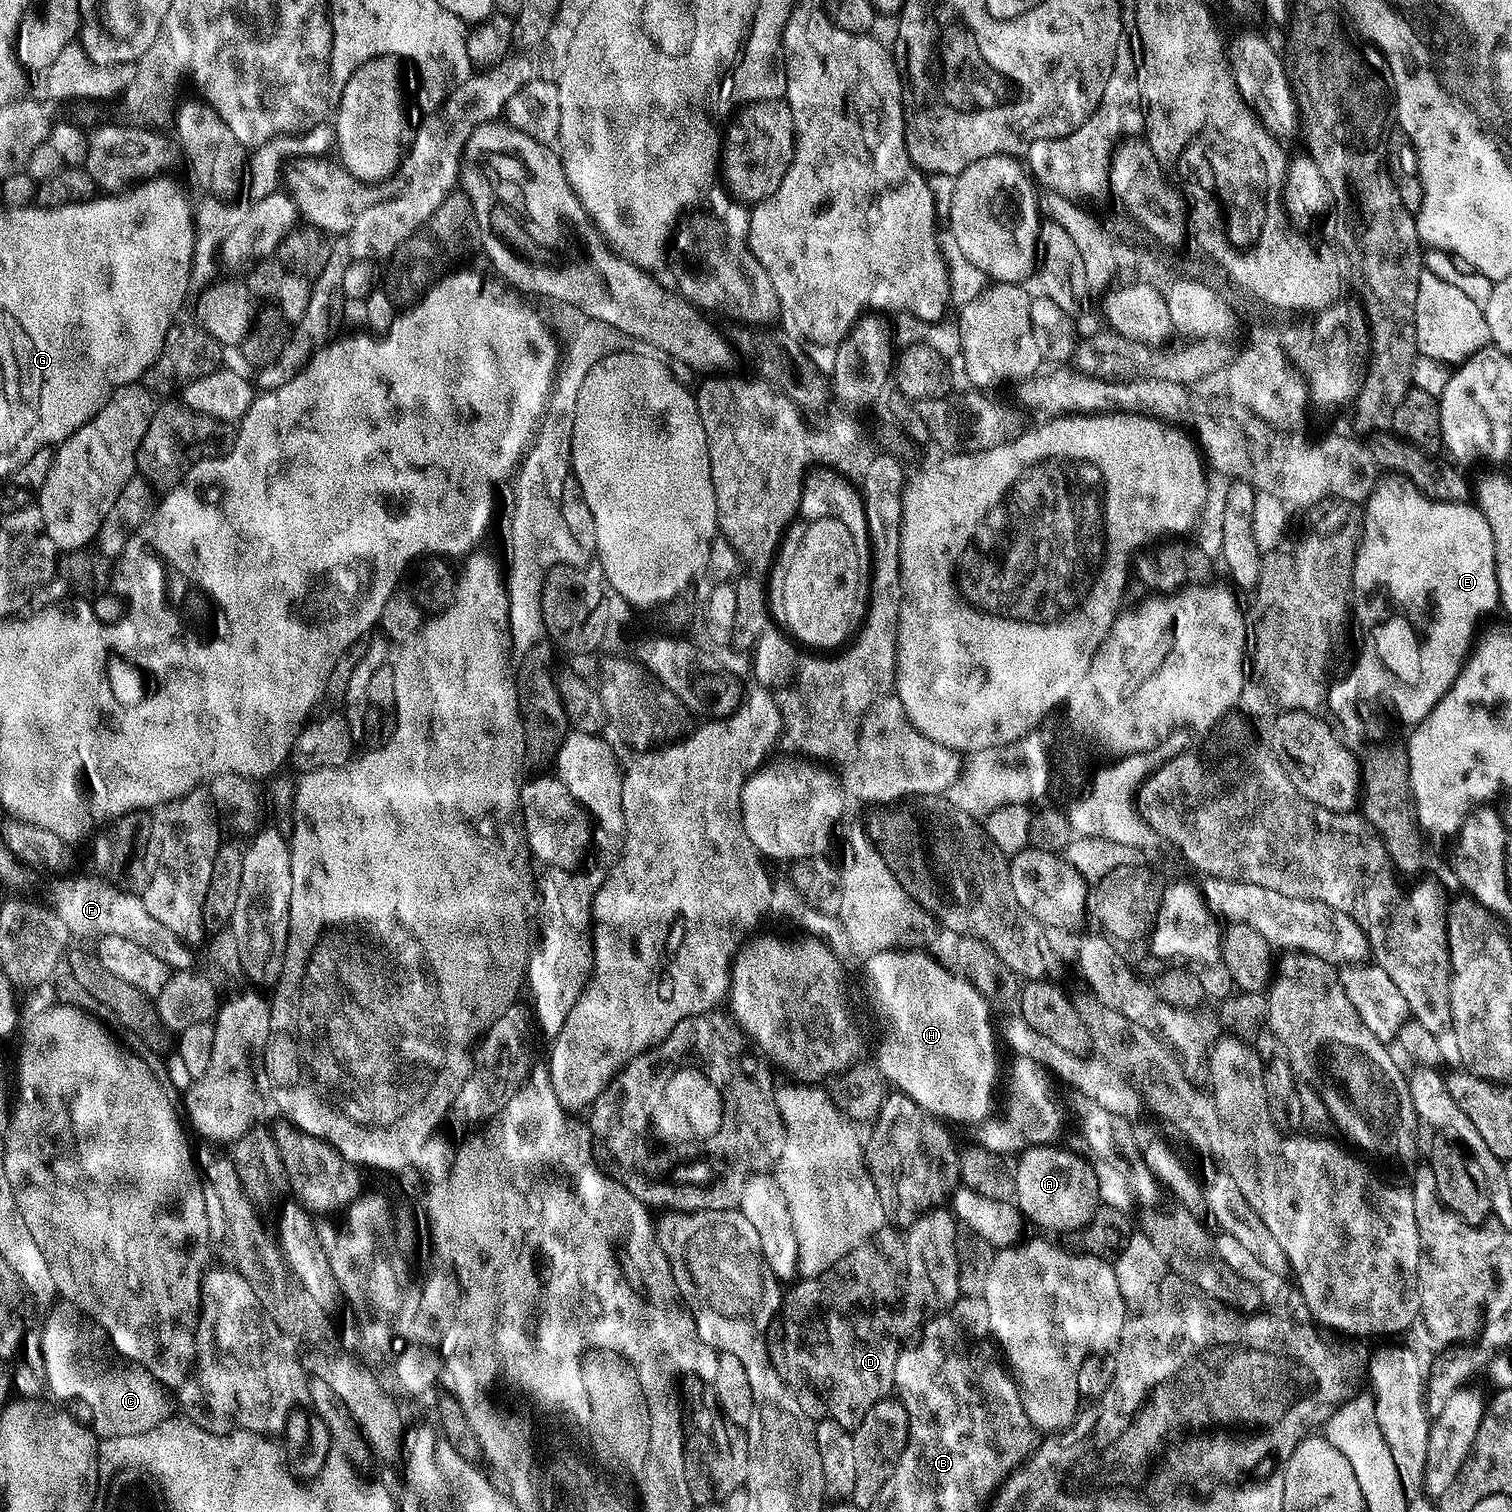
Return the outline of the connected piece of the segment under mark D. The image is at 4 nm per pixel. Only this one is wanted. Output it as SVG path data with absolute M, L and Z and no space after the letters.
M890 1226L881 1227L879 1232L872 1233L872 1239L867 1240L862 1246L855 1248L850 1254L846 1254L834 1266L830 1266L822 1274L800 1278L791 1285L792 1289L784 1296L784 1305L780 1308L780 1321L772 1332L772 1337L767 1337L768 1356L772 1361L773 1368L784 1381L787 1391L796 1395L796 1404L808 1416L813 1416L813 1421L833 1420L838 1422L845 1430L851 1430L866 1418L866 1410L874 1406L878 1401L885 1399L893 1391L892 1378L894 1376L894 1362L898 1358L902 1344L892 1337L897 1331L897 1326L892 1321L897 1309L902 1303L902 1277L905 1275L904 1266L904 1242L901 1233L895 1232Z

